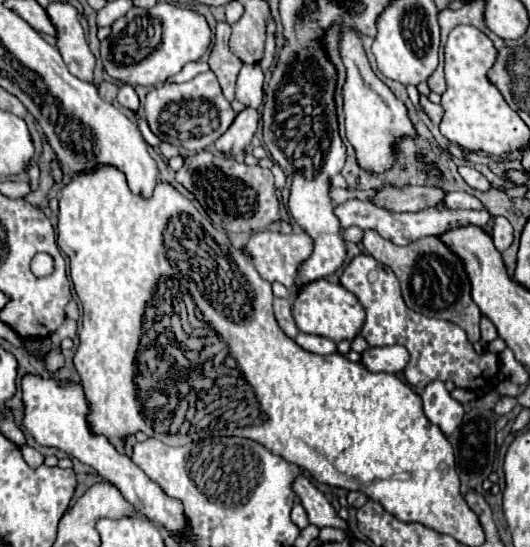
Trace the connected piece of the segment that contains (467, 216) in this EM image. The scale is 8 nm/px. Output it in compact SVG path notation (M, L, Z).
M350 199L342 205L336 207L336 213L342 221L342 229L350 227L350 225L358 225L362 229L374 229L378 231L382 237L386 237L388 241L396 243L396 245L408 245L416 239L422 239L422 237L428 237L428 235L434 235L434 233L444 233L444 231L450 231L450 229L456 229L456 227L464 227L464 225L486 225L490 221L490 213L480 209L480 211L468 211L468 209L448 209L444 205L438 205L438 207L428 207L428 209L422 209L418 213L394 213L390 209L384 209L384 207L378 207L376 203L372 201L358 201L358 199Z

